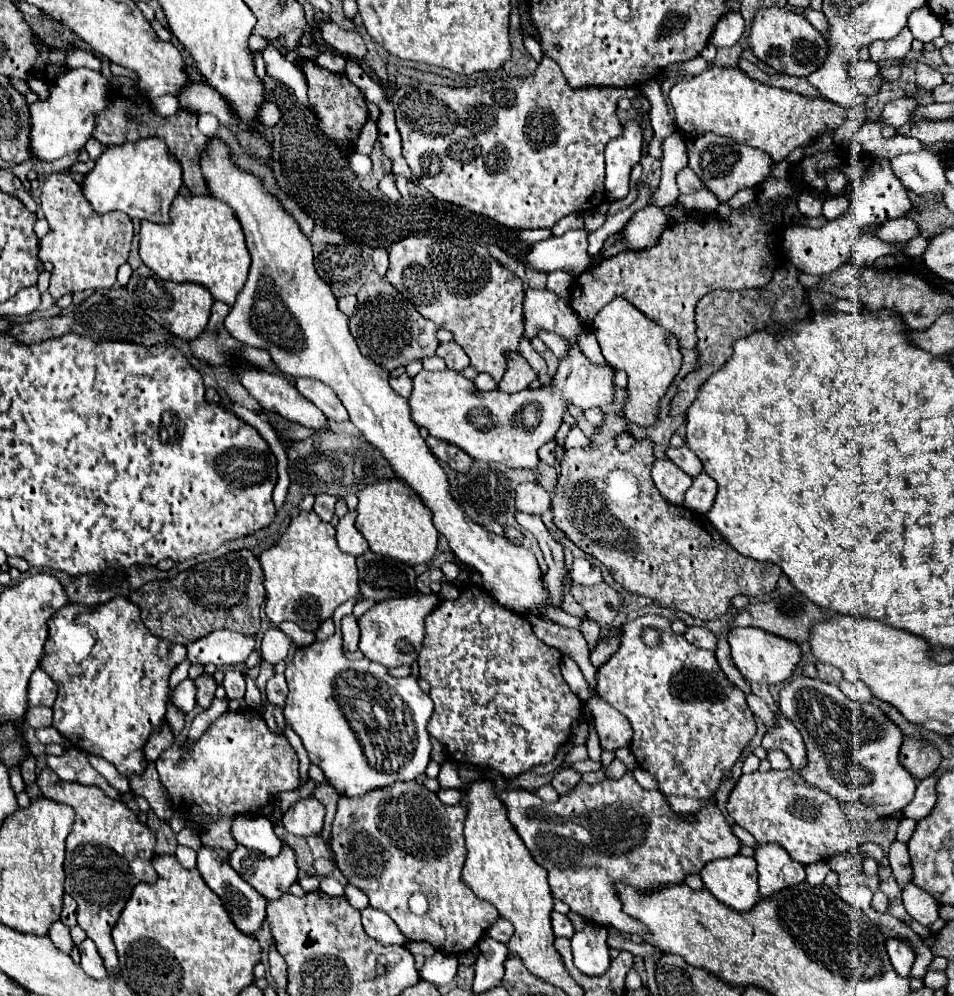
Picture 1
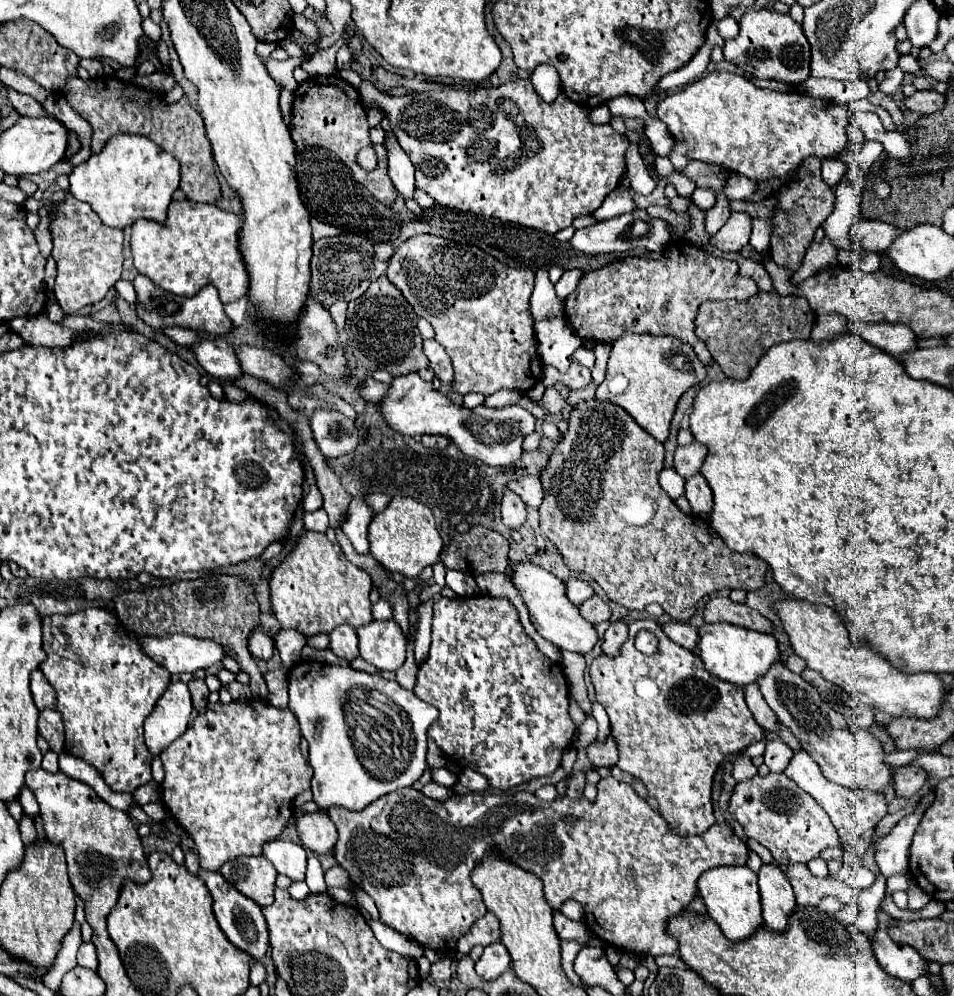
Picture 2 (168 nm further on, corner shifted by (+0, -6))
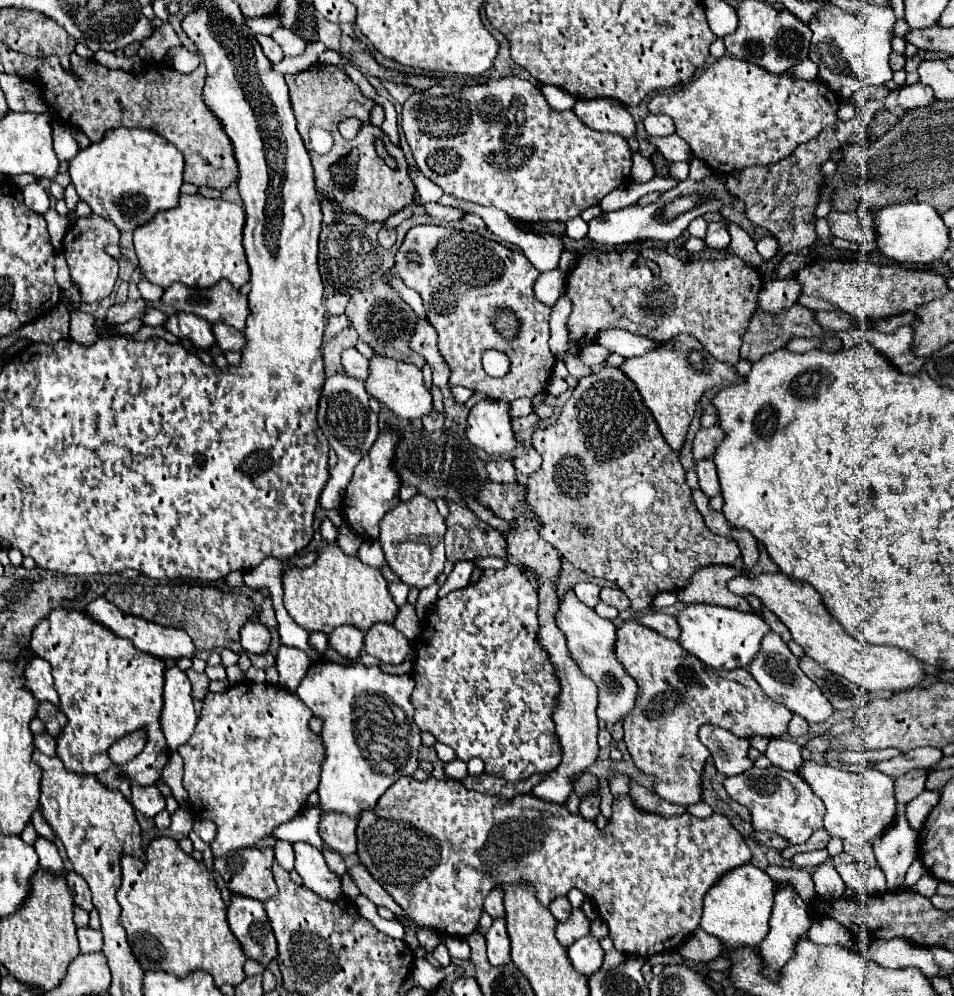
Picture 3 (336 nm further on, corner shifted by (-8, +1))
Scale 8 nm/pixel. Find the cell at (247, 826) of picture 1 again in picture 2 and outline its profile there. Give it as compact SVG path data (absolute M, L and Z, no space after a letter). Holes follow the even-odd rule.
M273 840L263 846L263 856L269 858L275 870L291 880L305 880L307 852L303 846L287 840Z

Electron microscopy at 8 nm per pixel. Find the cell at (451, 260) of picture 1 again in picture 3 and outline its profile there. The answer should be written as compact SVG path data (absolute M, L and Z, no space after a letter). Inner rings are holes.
M417 225L405 235L393 271L423 299L427 319L439 333L439 351L451 367L451 387L461 385L509 403L521 397L531 399L545 391L555 367L555 355L547 345L551 309L535 299L533 283L539 271L523 253L515 253L479 233ZM497 311L511 311L515 315L519 323L515 339L505 339L497 331ZM485 349L503 351L511 359L511 371L505 377L493 379L485 373L481 365L481 353Z

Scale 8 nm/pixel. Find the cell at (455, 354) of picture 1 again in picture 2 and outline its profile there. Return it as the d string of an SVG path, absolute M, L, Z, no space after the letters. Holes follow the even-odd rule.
M423 340L423 354L427 356L429 368L433 370L433 374L443 384L449 384L453 380L453 366L451 366L451 358L443 350L443 346L439 346L435 340Z

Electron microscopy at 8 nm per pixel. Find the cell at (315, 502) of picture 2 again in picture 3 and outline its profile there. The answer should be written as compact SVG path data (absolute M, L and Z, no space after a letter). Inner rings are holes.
M333 375L325 381L321 399L319 399L319 411L317 411L317 423L321 431L325 433L329 445L339 457L339 463L331 469L331 477L319 497L319 507L323 509L333 509L343 503L343 491L347 483L351 481L355 465L367 455L375 439L379 437L379 427L377 427L377 413L369 409L369 393L365 391L363 381L347 375Z

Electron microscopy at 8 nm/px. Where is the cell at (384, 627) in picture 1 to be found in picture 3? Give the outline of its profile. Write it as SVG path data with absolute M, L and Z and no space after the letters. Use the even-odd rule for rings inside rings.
M375 623L365 631L365 651L381 663L401 663L409 653L409 639L393 623Z

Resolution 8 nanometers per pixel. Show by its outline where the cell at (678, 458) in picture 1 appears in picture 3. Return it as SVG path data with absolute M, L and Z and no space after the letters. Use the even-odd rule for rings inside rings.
M719 425L709 427L709 429L699 429L695 439L693 439L693 447L691 447L693 461L713 457L715 449L721 441L723 441L723 429Z

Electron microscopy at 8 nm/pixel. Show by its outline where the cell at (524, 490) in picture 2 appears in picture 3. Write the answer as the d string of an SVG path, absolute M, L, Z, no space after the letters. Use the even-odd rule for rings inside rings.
M531 449L529 453L515 457L513 465L515 465L517 471L521 471L523 475L529 477L529 475L533 475L533 473L539 471L539 467L541 467L541 455L535 449Z

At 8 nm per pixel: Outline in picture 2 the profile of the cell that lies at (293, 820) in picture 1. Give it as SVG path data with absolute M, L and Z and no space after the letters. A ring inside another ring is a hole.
M325 810L303 814L295 820L301 844L317 854L329 854L337 842L337 828Z

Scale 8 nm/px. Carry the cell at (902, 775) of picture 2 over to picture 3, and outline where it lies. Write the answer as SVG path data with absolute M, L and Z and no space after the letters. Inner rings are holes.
M913 769L905 775L895 779L895 799L903 805L907 805L911 799L915 799L923 789L927 781L929 771L927 769Z

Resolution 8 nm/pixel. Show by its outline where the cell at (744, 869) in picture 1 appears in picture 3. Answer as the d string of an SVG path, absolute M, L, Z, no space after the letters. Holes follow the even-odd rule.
M745 863L727 871L719 881L707 891L701 927L719 937L725 947L757 947L769 933L769 915L773 909L775 883L765 871L753 863Z

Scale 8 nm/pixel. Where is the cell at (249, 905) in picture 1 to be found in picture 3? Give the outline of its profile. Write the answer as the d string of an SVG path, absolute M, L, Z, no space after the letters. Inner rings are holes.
M231 893L227 921L249 959L257 959L267 965L277 957L277 941L261 901Z

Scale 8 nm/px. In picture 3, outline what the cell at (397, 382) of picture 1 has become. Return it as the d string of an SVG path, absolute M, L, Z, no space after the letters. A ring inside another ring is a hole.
M357 349L343 351L341 363L343 363L347 375L351 375L359 381L367 381L367 377L369 377L369 359L365 359Z

